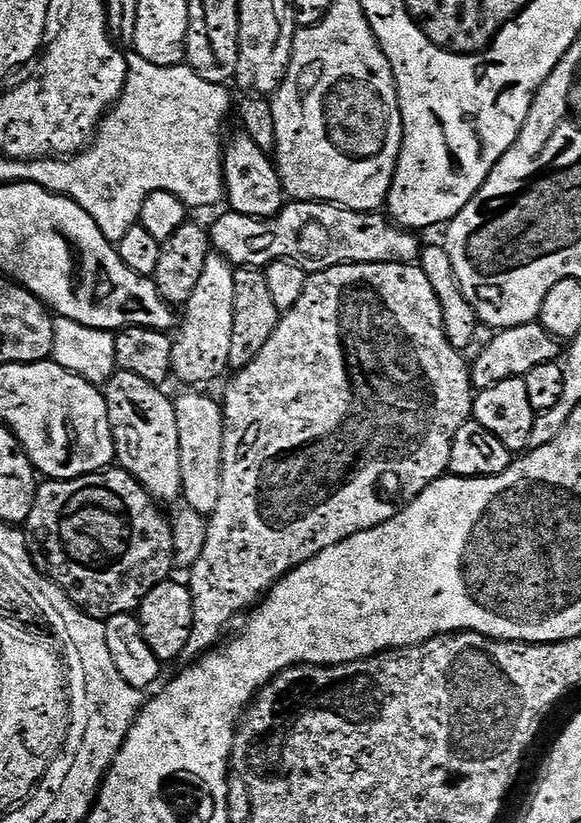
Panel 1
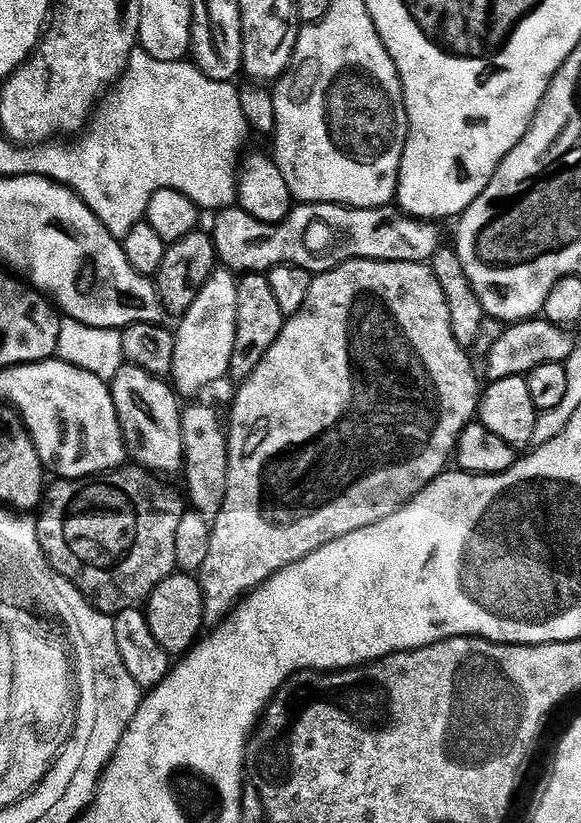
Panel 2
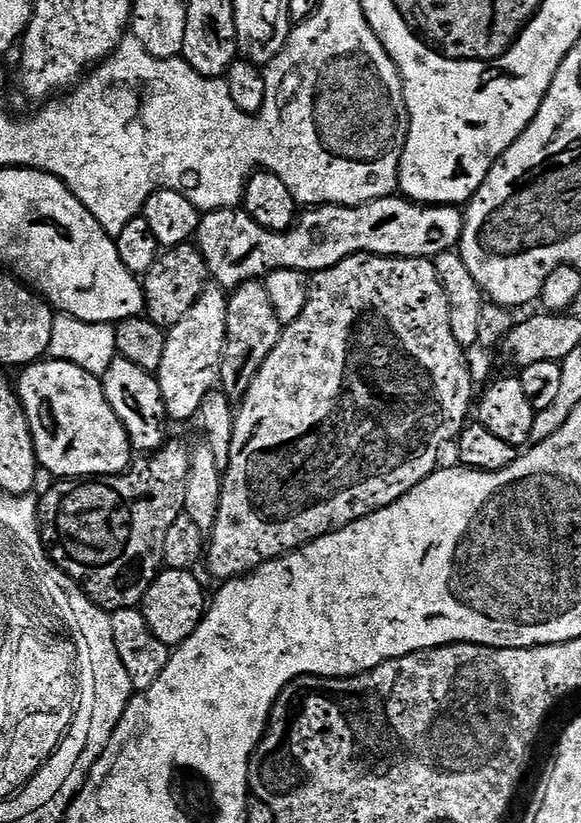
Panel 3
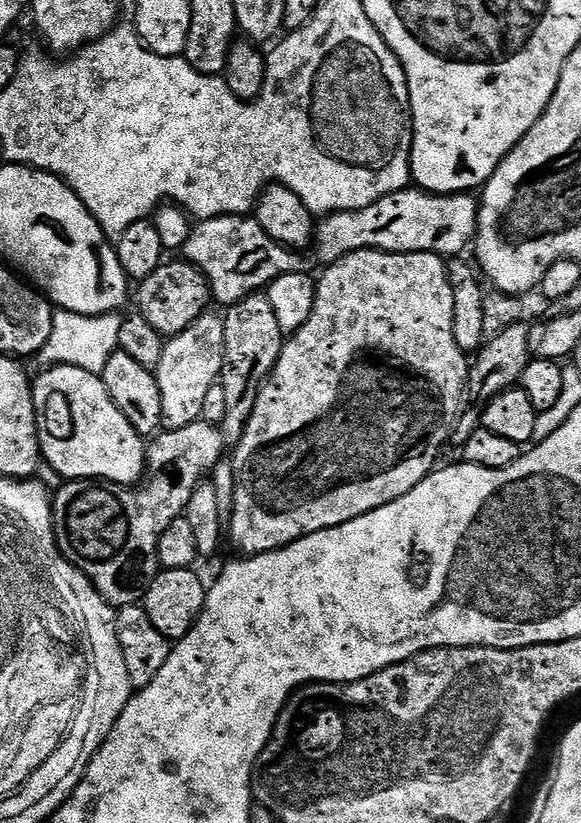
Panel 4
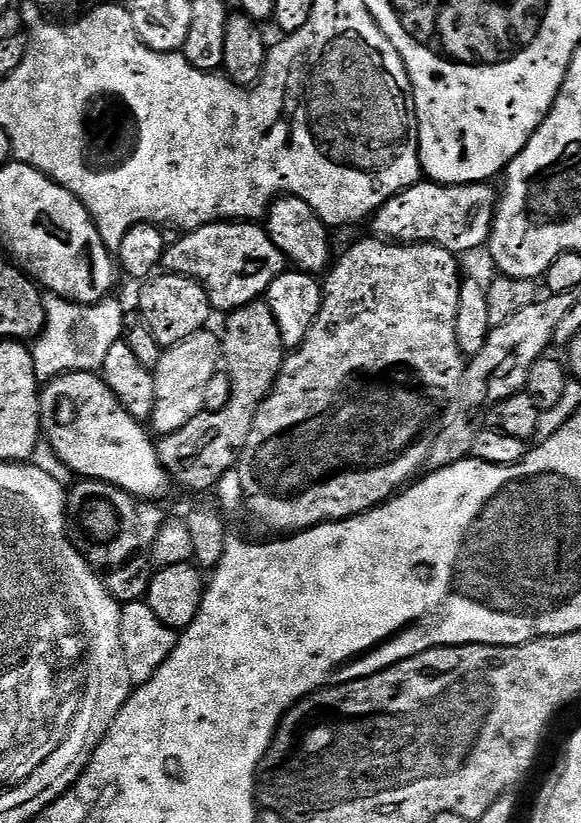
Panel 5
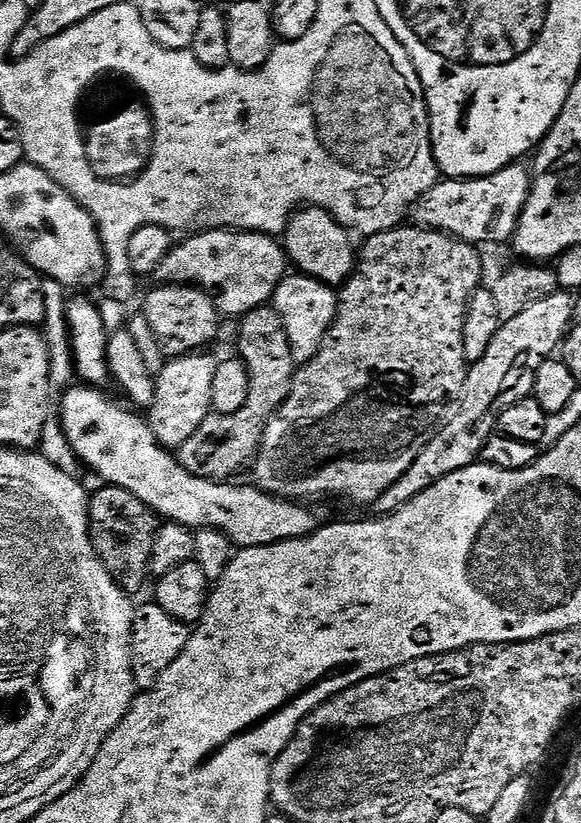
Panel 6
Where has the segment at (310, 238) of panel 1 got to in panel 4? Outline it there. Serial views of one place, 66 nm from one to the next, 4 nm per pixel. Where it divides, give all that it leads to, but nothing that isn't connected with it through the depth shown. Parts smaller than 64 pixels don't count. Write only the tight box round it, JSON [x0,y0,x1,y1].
[182,186,480,306]

